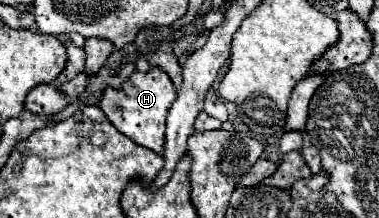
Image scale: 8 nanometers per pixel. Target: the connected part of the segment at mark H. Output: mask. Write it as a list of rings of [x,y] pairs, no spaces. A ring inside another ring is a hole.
[[[151,67],[147,73],[135,71],[135,75],[131,75],[131,79],[123,85],[123,91],[107,91],[107,95],[103,95],[103,103],[99,103],[99,107],[123,135],[127,135],[131,141],[135,141],[143,147],[149,147],[151,151],[155,151],[159,155],[163,155],[165,119],[167,119],[167,111],[173,105],[175,97],[177,97],[177,91],[175,91],[171,79],[159,67]]]

